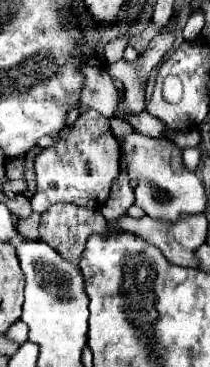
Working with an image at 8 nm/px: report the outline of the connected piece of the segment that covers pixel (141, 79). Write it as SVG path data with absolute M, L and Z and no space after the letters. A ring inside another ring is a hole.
M171 21L157 39L151 41L147 53L143 53L135 63L117 61L107 67L107 73L125 85L125 107L133 113L143 111L145 107L145 83L149 79L149 71L157 67L163 55L175 43L175 21Z

